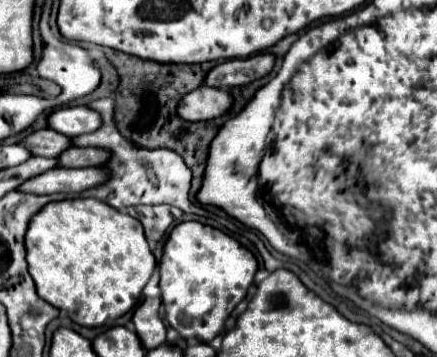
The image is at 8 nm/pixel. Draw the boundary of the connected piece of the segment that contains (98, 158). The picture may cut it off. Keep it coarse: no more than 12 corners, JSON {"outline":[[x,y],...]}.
{"outline":[[73,147],[59,167],[101,167],[111,153],[97,147]]}

